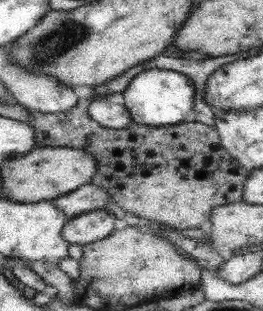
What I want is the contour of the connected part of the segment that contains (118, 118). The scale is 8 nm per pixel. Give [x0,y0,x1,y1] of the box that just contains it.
[86,95,132,129]

